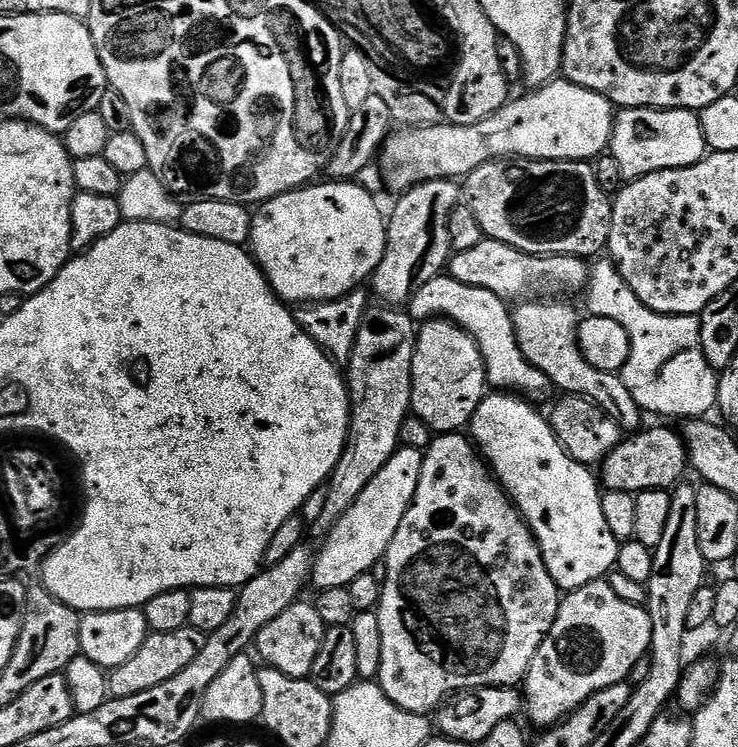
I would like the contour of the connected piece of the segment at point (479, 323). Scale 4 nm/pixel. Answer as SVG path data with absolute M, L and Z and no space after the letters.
M441 274L436 276L426 286L422 286L409 299L406 311L413 320L423 322L433 318L447 318L459 328L464 328L476 339L476 344L480 347L480 353L484 359L484 373L488 376L489 385L496 390L507 390L512 394L519 394L532 402L541 402L548 396L548 392L553 391L552 383L528 361L522 354L522 350L516 341L516 335L512 329L512 312L509 305L498 294L490 294L490 290L482 290L478 286L466 286L458 282L451 274Z

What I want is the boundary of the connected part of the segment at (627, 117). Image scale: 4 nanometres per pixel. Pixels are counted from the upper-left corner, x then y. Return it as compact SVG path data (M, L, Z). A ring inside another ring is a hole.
M625 108L612 121L610 153L625 181L667 168L685 168L704 159L706 145L699 115L686 108Z

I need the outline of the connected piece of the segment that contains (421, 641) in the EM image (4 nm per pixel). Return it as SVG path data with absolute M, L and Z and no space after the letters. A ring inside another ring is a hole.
M446 432L437 435L431 444L423 449L423 453L422 478L418 478L418 490L414 494L412 505L402 518L402 526L398 526L398 534L394 534L388 547L388 573L383 573L382 576L378 605L382 626L382 666L378 677L380 689L386 694L386 698L390 698L390 702L394 702L394 706L419 716L435 713L436 707L454 692L486 686L506 688L519 685L528 675L528 667L538 646L542 646L546 634L554 626L554 618L558 614L562 599L560 587L556 585L554 578L550 578L550 570L546 570L546 562L540 553L535 534L512 503L511 496L501 488L499 480L494 478L487 463L478 455L473 441L460 432Z

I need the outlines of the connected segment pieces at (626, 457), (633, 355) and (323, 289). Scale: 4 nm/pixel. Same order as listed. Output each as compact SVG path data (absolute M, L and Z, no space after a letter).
M652 428L649 432L640 430L631 438L621 439L614 450L598 468L598 480L607 490L623 492L645 492L646 490L669 490L685 479L684 471L689 471L688 446L683 435L672 428Z
M607 258L597 259L590 268L588 287L584 298L588 306L587 313L591 316L613 319L630 337L631 352L620 375L641 411L652 412L662 416L682 418L681 420L699 419L707 417L719 403L719 375L706 362L705 352L702 350L701 326L699 317L694 316L666 316L650 310L638 300L638 296L630 290L626 280L618 274L617 268Z
M313 182L303 188L296 188L293 192L284 192L276 196L273 200L266 200L255 209L252 217L252 235L250 237L250 255L268 279L272 291L280 297L283 303L289 306L299 306L301 304L317 304L323 300L337 300L352 292L355 288L361 287L374 273L382 262L384 251L386 250L386 238L388 229L386 227L385 213L380 213L380 208L376 205L376 200L360 185L360 182L327 182L320 184Z

